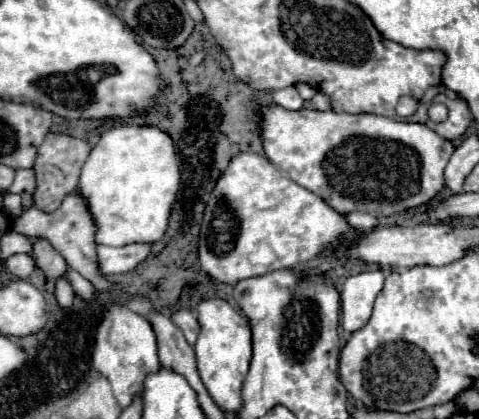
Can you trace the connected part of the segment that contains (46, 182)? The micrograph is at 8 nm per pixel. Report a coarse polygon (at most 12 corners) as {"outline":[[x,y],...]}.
{"outline":[[47,134],[33,166],[41,212],[77,188],[91,146]]}

